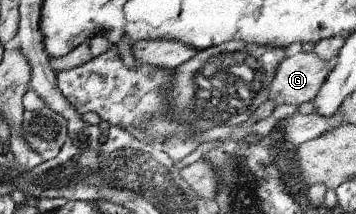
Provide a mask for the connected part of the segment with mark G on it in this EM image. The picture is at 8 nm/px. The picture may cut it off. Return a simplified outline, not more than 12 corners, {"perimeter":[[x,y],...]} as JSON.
{"perimeter":[[312,52],[278,62],[268,84],[274,107],[317,94],[332,63]]}

